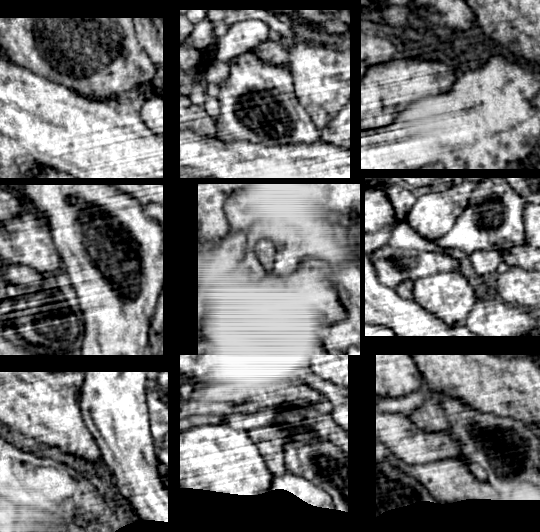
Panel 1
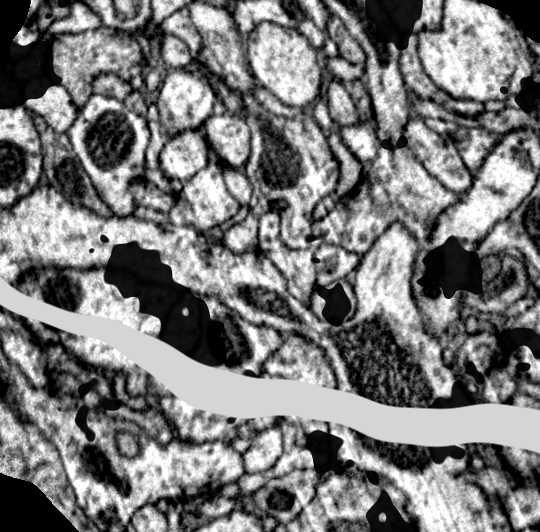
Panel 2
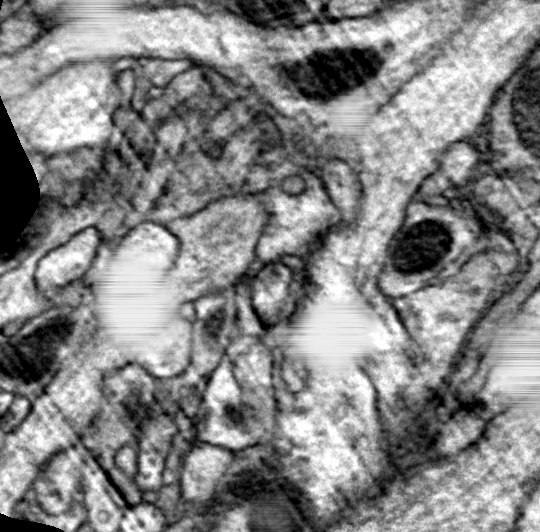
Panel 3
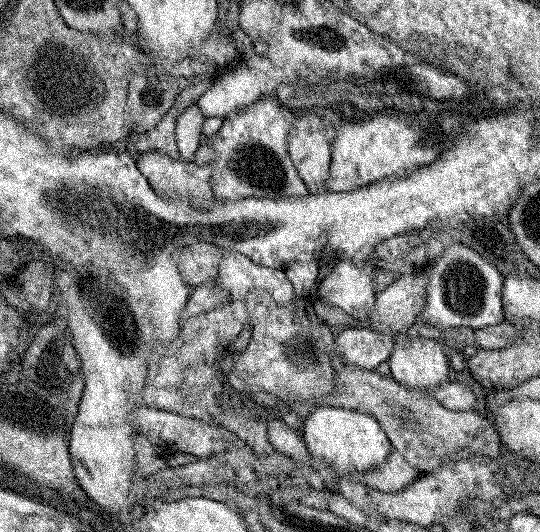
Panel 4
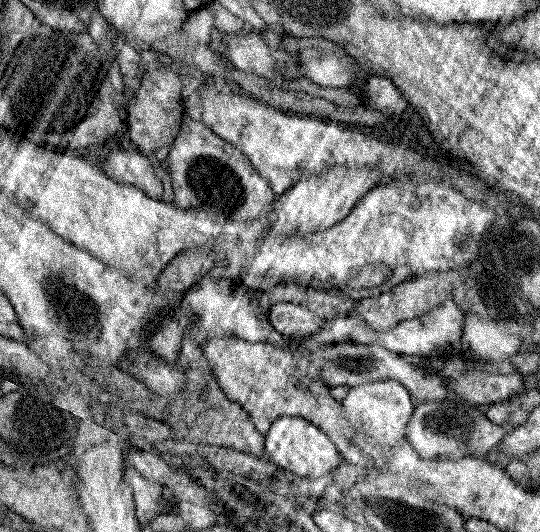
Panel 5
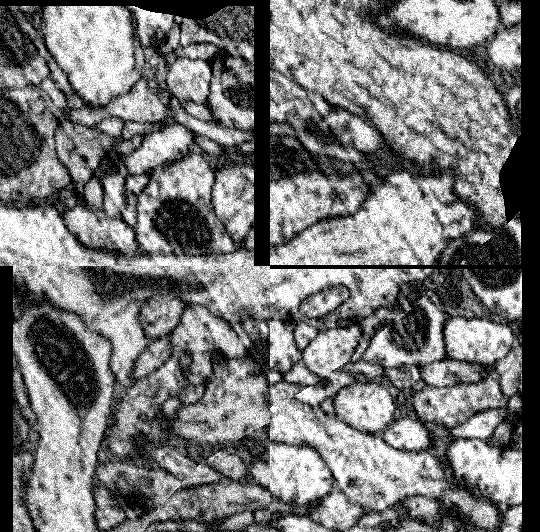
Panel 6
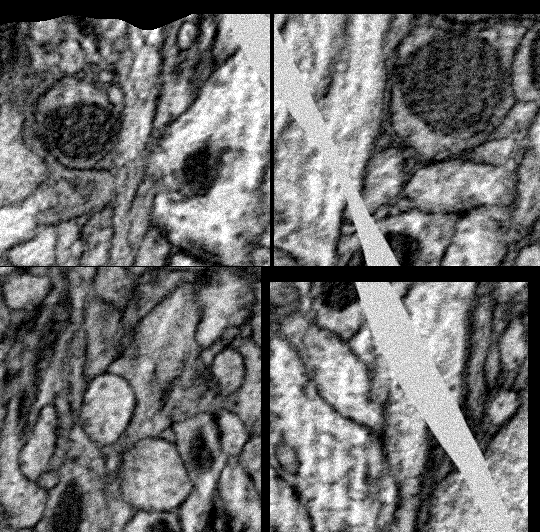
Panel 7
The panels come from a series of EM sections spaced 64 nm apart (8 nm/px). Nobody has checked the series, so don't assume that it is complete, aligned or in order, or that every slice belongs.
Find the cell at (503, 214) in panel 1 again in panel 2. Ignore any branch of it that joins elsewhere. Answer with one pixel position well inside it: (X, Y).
(110, 140)

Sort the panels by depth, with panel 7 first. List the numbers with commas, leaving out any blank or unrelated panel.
7, 5, 3, 1, 6, 4, 2

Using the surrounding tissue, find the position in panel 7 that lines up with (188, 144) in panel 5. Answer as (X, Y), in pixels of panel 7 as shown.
(426, 226)

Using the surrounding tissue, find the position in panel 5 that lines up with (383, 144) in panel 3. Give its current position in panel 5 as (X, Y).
(127, 246)

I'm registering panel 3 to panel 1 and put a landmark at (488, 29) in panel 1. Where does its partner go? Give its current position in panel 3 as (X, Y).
(423, 474)

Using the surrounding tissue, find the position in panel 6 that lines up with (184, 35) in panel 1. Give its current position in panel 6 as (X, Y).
(99, 146)

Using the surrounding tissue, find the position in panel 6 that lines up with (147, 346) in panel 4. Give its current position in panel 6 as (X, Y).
(103, 397)

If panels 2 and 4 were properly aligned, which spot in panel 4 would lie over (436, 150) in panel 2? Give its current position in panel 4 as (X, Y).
(172, 436)

